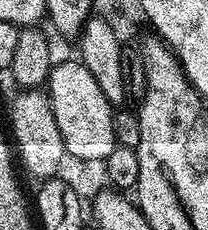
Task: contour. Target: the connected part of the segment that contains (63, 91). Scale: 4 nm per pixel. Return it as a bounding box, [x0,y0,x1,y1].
[48,60,116,161]

